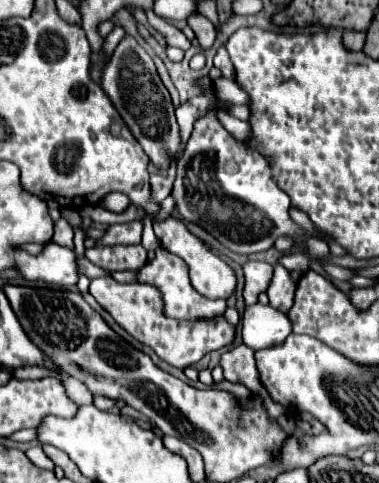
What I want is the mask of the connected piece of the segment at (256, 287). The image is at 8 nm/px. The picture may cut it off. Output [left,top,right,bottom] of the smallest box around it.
[242,261,272,307]

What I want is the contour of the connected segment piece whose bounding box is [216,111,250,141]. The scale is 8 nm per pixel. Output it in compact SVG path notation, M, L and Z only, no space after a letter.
M218 111L216 117L218 117L218 121L224 125L224 129L226 129L234 139L244 141L244 139L250 135L250 125L248 125L246 121L240 121L240 119L228 115L226 111Z

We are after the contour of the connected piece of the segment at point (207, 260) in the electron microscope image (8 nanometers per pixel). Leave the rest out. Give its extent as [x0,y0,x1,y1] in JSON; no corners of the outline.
[154,217,236,299]

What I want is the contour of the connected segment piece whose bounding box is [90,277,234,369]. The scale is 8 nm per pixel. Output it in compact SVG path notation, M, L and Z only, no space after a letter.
M104 277L90 283L90 293L122 329L126 329L140 343L152 347L160 359L178 369L198 363L206 353L222 349L234 339L234 327L224 317L202 321L178 321L166 317L162 311L162 297L152 285L118 283L112 277Z

